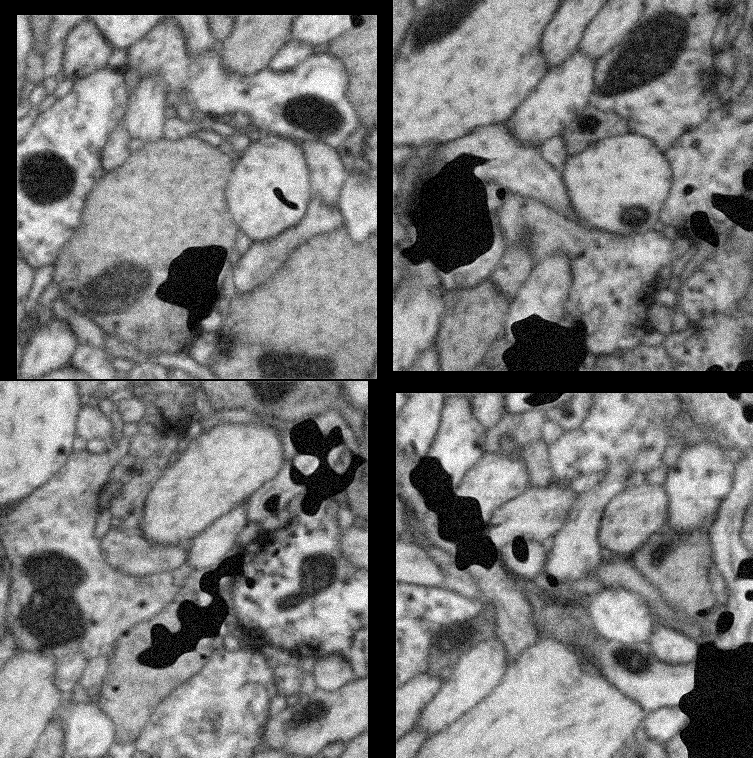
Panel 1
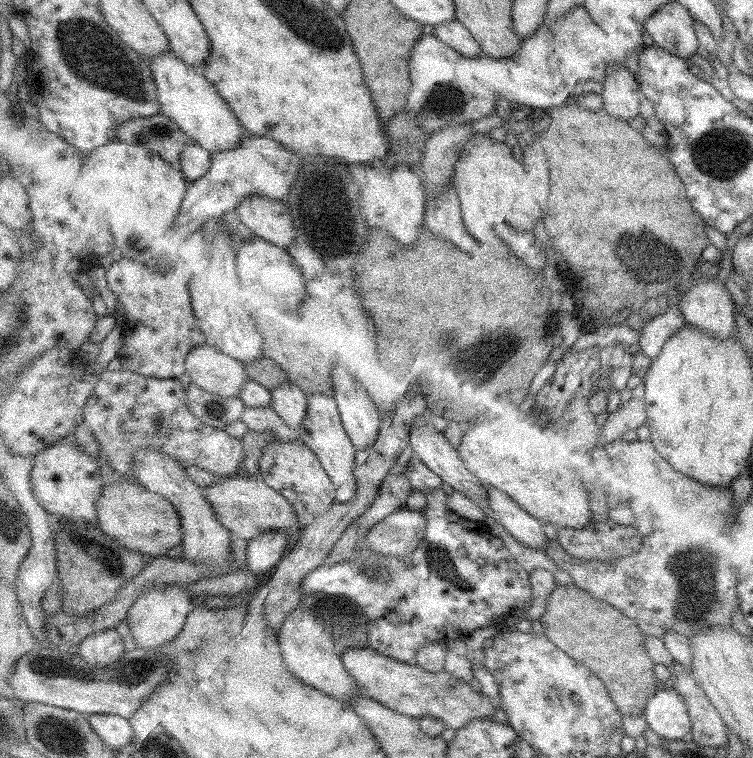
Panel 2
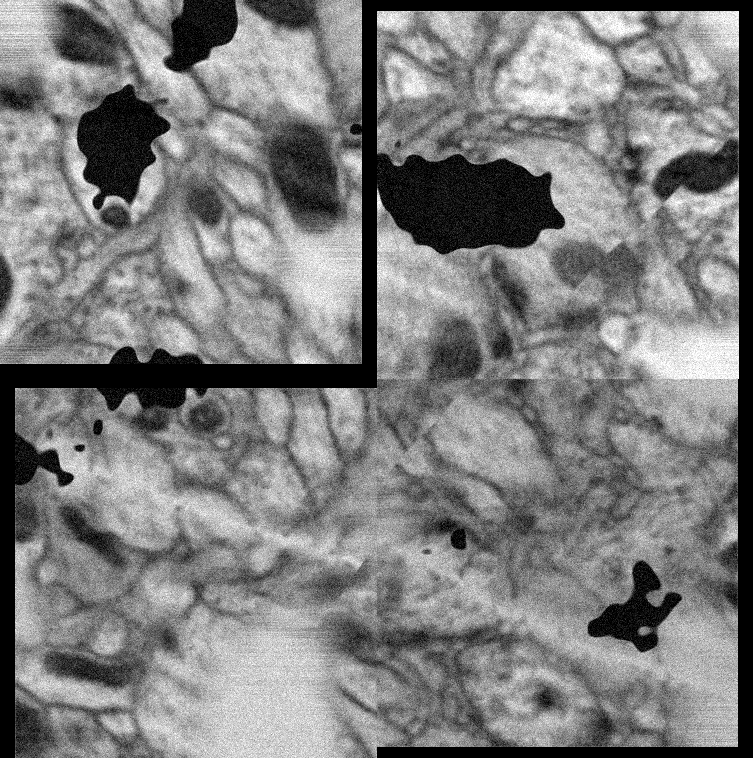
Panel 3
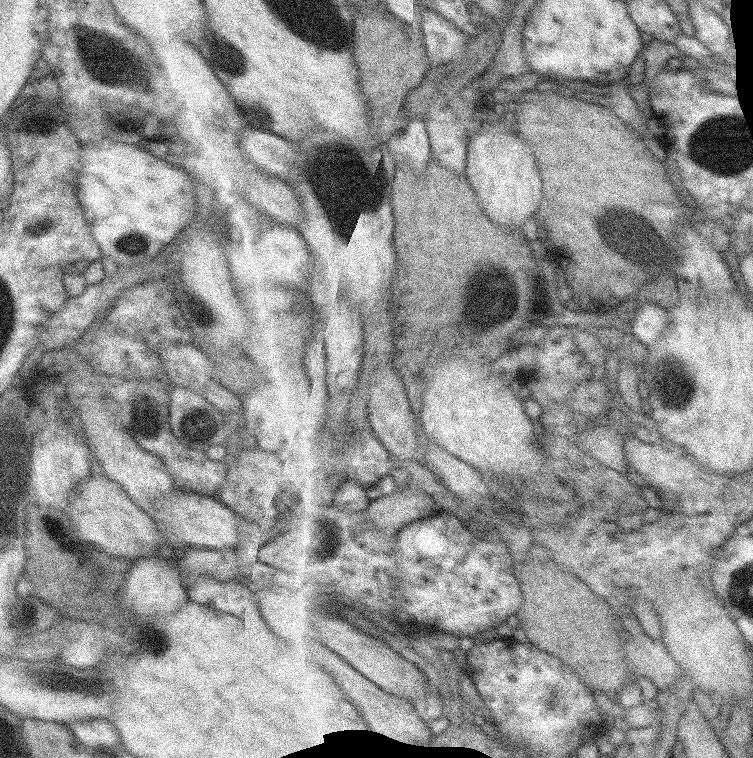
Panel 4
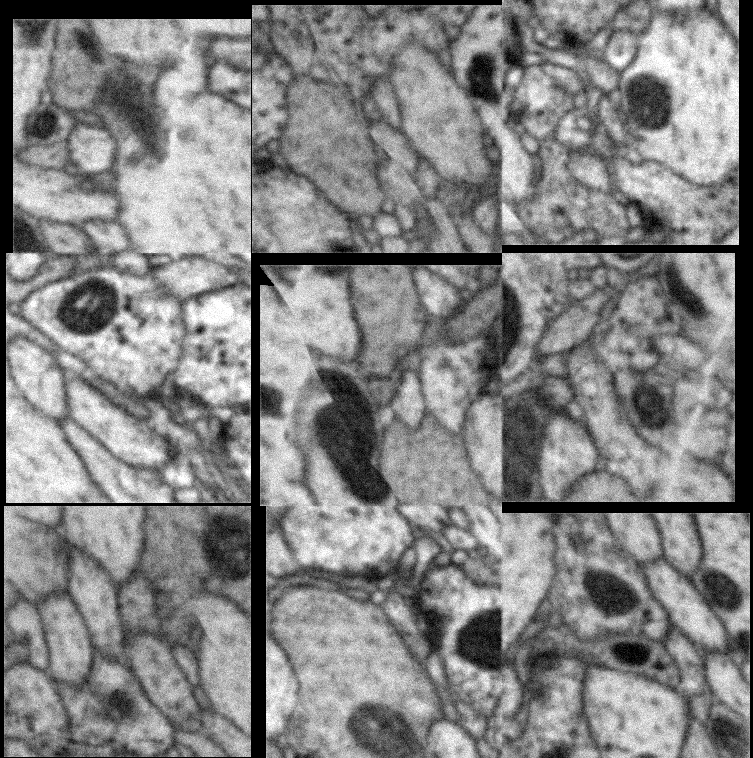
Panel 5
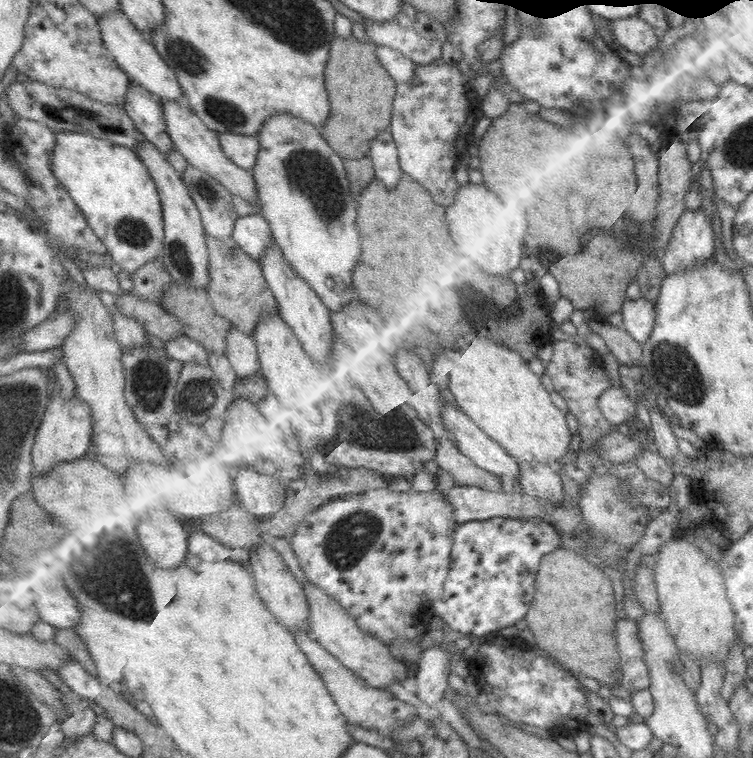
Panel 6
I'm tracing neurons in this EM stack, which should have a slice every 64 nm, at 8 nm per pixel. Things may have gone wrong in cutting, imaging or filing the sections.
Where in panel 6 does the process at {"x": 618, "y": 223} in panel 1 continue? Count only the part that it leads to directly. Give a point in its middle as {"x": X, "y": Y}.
{"x": 120, "y": 199}

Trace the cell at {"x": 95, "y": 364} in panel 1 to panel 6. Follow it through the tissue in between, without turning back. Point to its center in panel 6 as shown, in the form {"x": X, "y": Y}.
{"x": 637, "y": 318}

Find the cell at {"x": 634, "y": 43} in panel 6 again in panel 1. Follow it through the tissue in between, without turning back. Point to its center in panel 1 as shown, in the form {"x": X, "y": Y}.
{"x": 86, "y": 50}

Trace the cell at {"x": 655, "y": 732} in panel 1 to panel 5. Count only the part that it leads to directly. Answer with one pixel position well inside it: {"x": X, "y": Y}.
{"x": 111, "y": 234}

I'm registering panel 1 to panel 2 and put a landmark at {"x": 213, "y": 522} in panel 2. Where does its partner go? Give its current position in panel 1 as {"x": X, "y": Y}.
{"x": 573, "y": 523}

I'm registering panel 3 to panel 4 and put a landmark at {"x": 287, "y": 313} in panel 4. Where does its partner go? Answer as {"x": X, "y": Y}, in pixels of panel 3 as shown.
{"x": 259, "y": 298}

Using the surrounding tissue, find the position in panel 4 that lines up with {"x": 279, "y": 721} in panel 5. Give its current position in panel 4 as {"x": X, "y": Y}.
{"x": 527, "y": 216}

